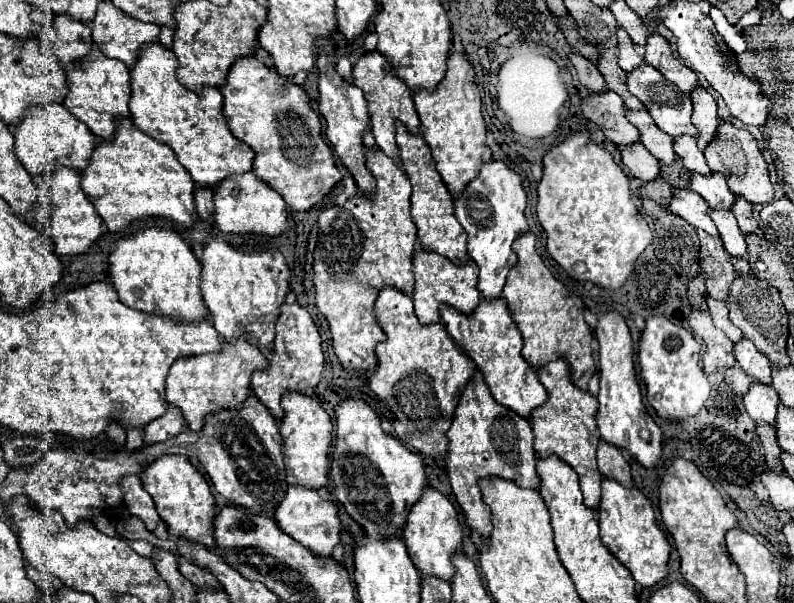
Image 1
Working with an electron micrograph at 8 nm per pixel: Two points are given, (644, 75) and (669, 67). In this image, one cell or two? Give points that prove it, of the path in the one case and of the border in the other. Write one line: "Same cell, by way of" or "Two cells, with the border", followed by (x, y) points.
Two cells, with the border (645, 62), (655, 67), (680, 91), (689, 94)

